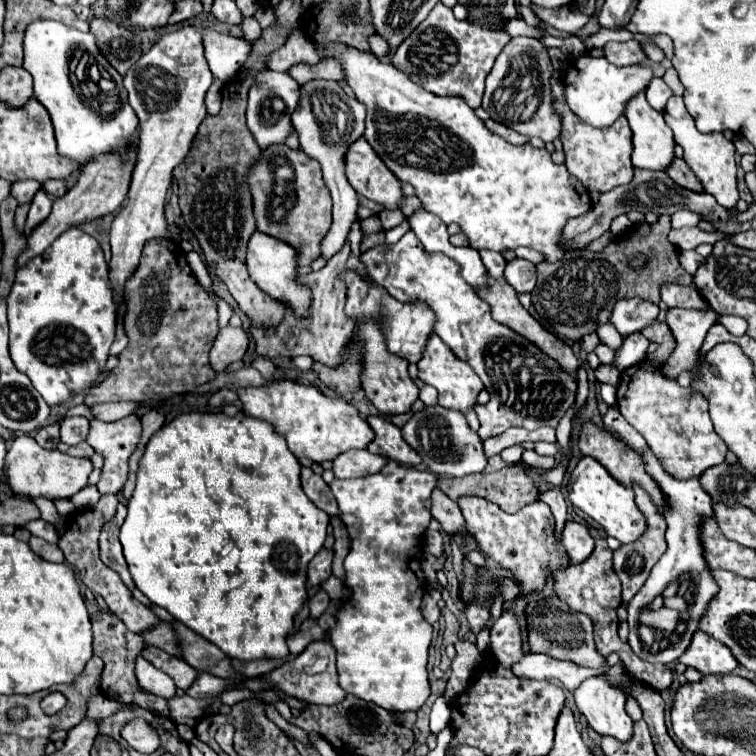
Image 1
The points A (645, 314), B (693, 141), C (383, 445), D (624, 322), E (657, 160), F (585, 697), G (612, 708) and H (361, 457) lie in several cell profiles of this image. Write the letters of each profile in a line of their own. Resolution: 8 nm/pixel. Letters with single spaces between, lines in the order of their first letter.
A D
B
C
E
F G
H

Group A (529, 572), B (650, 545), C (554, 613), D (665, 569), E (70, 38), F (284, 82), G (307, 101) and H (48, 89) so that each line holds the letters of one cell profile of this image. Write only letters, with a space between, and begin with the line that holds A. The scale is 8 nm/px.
A
B
C
D
E H
F
G

